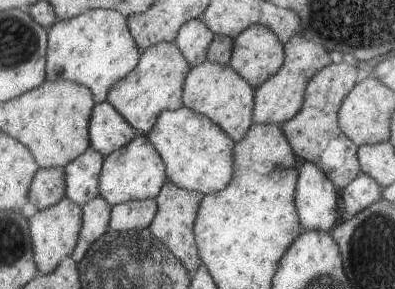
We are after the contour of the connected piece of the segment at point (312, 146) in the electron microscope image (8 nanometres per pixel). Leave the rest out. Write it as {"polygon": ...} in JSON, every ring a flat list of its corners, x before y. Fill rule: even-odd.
{"polygon":[[346,59,338,63,338,65,332,63,326,65,308,81,304,91,302,109,300,109,294,117,280,124,281,131,284,137,286,137,286,141,288,141,294,156,299,161,314,163,314,165,332,181,332,184,339,188,346,188,346,185,361,173,357,159,357,146,342,134,338,126,338,111,340,105,350,92,350,89,356,84,357,73,358,69,352,59]]}

